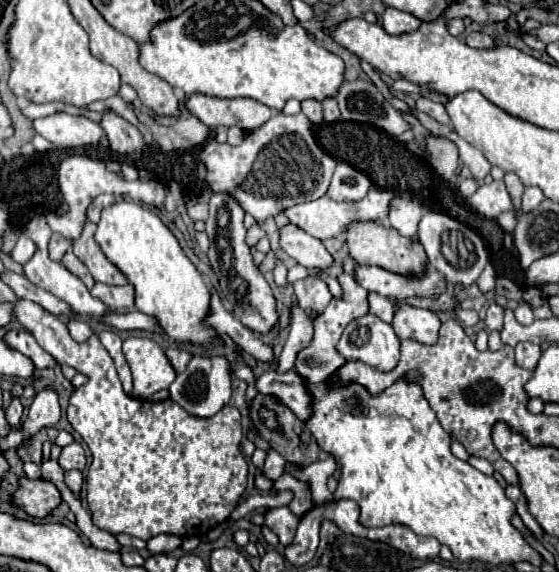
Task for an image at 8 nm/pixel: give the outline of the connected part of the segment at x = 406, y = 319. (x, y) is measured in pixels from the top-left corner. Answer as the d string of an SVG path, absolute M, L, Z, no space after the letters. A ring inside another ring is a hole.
M397 303L397 311L393 315L391 325L399 339L413 339L425 345L433 345L437 343L437 337L439 337L441 319L431 309Z

